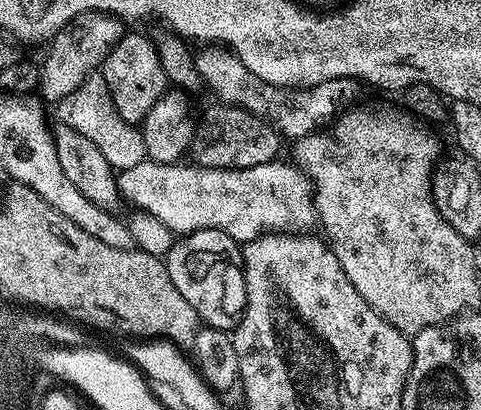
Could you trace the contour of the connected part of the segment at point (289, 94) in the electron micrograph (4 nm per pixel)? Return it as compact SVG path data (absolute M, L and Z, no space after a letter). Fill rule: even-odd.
M205 46L196 53L199 74L205 79L205 88L213 91L222 105L242 108L272 122L282 137L296 142L330 124L357 100L358 81L328 80L313 88L280 88L263 82L259 74L251 74L243 62L224 46Z

